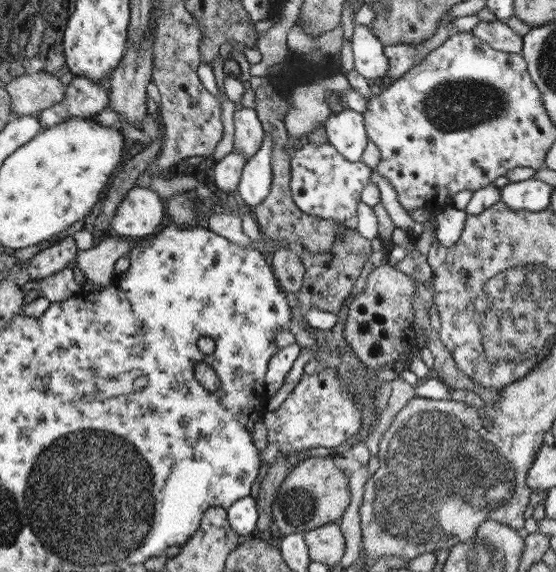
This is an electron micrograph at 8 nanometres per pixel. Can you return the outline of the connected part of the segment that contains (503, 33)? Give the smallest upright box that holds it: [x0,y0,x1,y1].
[473,22,523,54]

